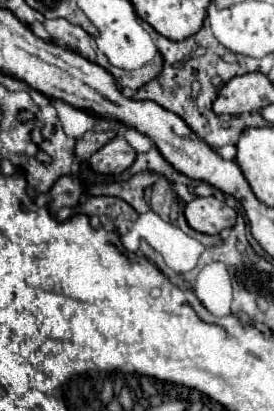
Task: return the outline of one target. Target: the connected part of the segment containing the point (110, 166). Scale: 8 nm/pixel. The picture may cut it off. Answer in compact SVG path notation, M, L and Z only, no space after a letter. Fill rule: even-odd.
M113 137L97 153L93 153L89 163L99 173L117 175L117 173L125 171L127 167L131 167L135 157L137 157L137 153L133 151L133 147L123 137Z

